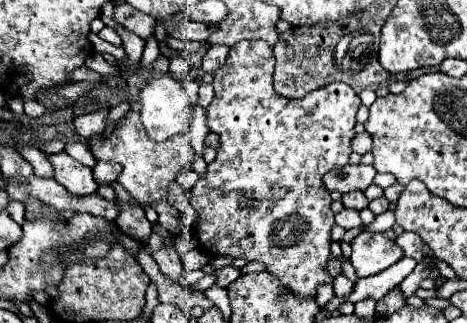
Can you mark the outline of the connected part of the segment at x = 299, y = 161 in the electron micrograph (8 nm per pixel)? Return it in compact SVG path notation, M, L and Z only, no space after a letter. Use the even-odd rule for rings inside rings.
M244 40L230 48L226 64L214 72L212 86L216 96L206 108L206 116L208 128L220 136L218 156L190 190L190 204L198 212L196 234L202 252L212 258L230 256L262 262L266 272L280 280L286 294L312 300L318 286L334 282L334 276L326 270L334 212L330 210L332 198L322 178L348 164L352 154L350 142L356 136L356 112L362 102L354 88L346 84L330 84L312 90L304 98L284 98L272 88L274 62L272 48L266 42Z

